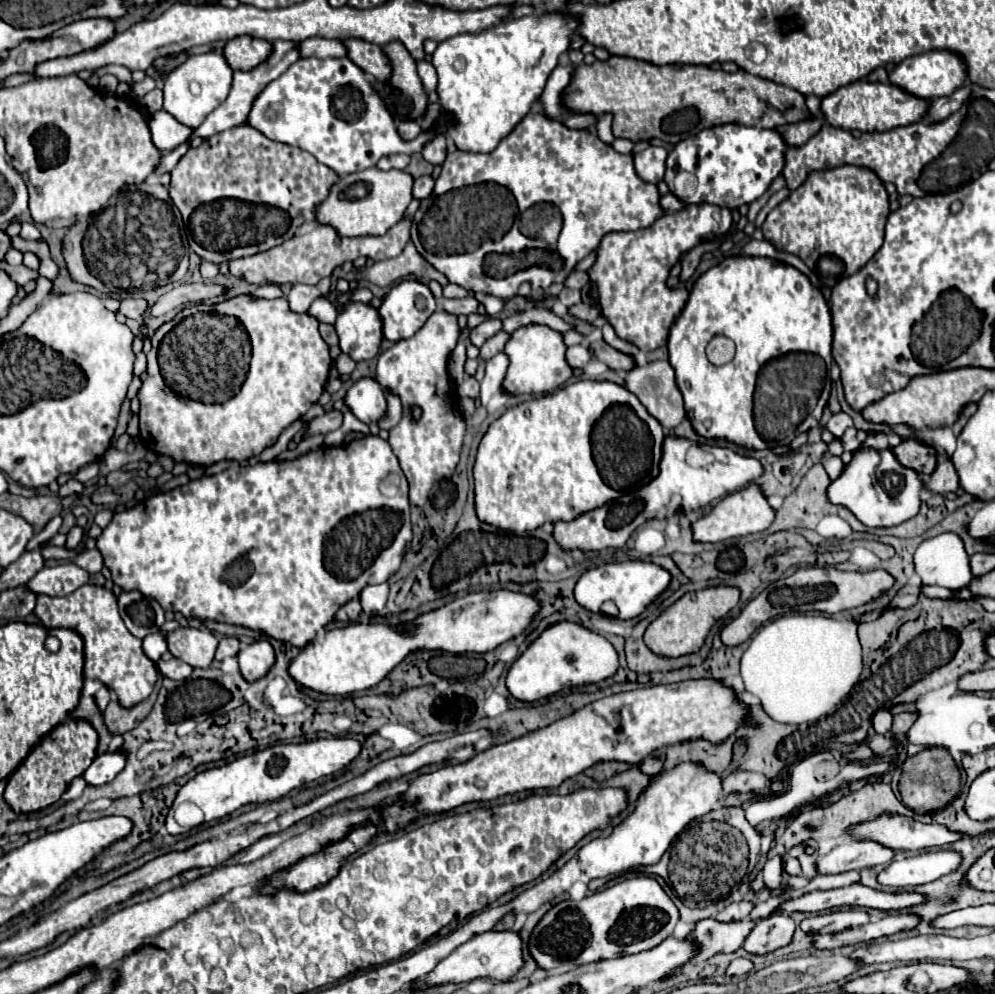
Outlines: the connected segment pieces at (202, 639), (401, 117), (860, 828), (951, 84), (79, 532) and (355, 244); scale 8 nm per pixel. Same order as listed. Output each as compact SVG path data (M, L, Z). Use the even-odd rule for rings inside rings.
M179 627L167 637L173 657L179 657L193 667L209 667L215 657L217 643L219 641L211 631L199 631L191 627Z
M391 41L391 43L383 45L381 51L385 53L387 61L389 61L391 77L385 83L375 81L375 91L379 93L379 97L387 105L387 109L393 115L395 123L399 123L399 121L421 121L425 111L427 111L429 101L427 101L427 93L421 85L421 79L417 75L417 61L409 55L409 51L405 49L405 45L401 41Z
M879 813L877 817L851 825L847 829L847 837L861 841L861 839L871 839L883 847L889 847L893 851L919 851L919 849L927 849L927 847L941 847L945 843L953 843L961 837L961 833L951 833L949 829L943 829L943 825L923 825L919 821L913 821L909 817L901 817L897 813Z
M929 51L929 53L921 53L921 55L907 57L905 61L901 61L891 71L889 81L895 87L899 87L919 99L935 99L935 97L951 95L955 89L959 89L963 85L965 77L967 77L967 69L959 55L949 53L949 51Z
M75 525L75 527L69 531L69 535L67 535L67 543L65 543L65 547L67 547L67 549L75 549L75 547L79 547L81 539L83 539L83 527Z
M407 219L399 221L395 227L391 227L383 237L339 237L333 229L327 229L325 225L315 225L309 229L297 229L291 239L287 239L283 245L271 247L263 253L255 253L251 257L241 257L235 261L229 261L229 273L235 277L241 277L253 285L261 283L307 283L315 285L321 279L333 275L333 271L343 265L345 261L355 261L357 257L369 257L373 261L383 261L389 257L397 257L405 243L409 241L409 229L411 223Z

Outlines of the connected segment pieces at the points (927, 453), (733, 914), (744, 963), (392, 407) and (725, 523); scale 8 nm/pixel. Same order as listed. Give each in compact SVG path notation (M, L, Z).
M905 439L897 447L891 447L891 451L895 459L907 469L913 469L923 475L929 475L935 469L935 459L937 459L935 449L919 443L917 439Z
M739 901L739 903L731 903L725 911L721 911L715 919L717 921L723 921L723 923L727 923L727 921L743 921L743 919L747 919L747 915L749 915L749 911L753 909L753 903L749 903L749 901Z
M733 959L729 969L727 969L727 975L747 975L753 971L753 963L749 959Z
M387 393L387 399L389 399L387 413L377 423L377 427L379 427L381 431L389 431L389 429L395 427L395 425L399 423L399 419L401 419L401 401L399 401L399 397Z
M749 485L741 491L735 491L727 497L723 497L707 515L703 515L695 523L691 523L693 541L697 541L697 543L719 543L725 539L743 537L749 533L759 533L773 523L773 517L775 517L775 511L767 505L767 499L761 493L761 489L757 485Z

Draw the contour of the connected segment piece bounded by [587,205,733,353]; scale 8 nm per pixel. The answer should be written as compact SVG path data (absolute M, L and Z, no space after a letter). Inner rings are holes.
M687 205L681 211L665 213L653 225L627 233L607 233L599 247L597 259L591 265L589 279L599 293L601 317L613 325L619 339L637 345L643 353L655 351L667 343L669 329L687 303L687 289L669 289L667 277L683 255L703 241L725 235L731 229L731 211L717 205Z

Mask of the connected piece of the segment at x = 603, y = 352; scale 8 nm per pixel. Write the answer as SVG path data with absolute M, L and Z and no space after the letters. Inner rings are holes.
M605 341L601 343L595 343L591 345L591 351L593 351L593 357L601 363L605 363L609 369L617 371L617 373L627 373L627 369L633 367L633 359L619 353L617 349L613 349L611 345L607 345Z

